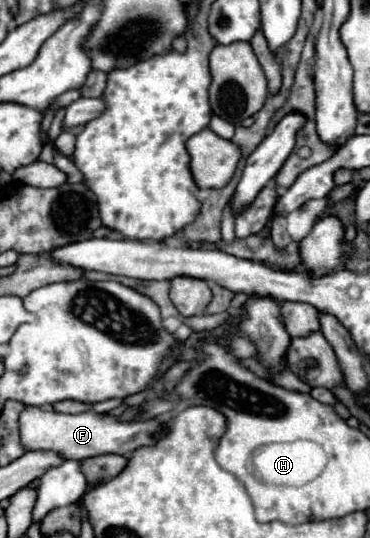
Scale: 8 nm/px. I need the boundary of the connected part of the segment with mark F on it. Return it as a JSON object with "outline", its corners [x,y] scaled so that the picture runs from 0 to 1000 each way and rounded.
{"outline":[[[68,757],[51,779],[57,794],[57,820],[73,838],[132,835],[165,842],[176,853],[235,853],[278,842],[316,842],[343,846],[381,827],[408,827],[419,801],[435,794],[430,779],[408,783],[349,783],[327,786],[311,771],[268,771],[257,764],[214,768],[214,771],[176,771],[154,764],[122,764],[111,757]]]}

